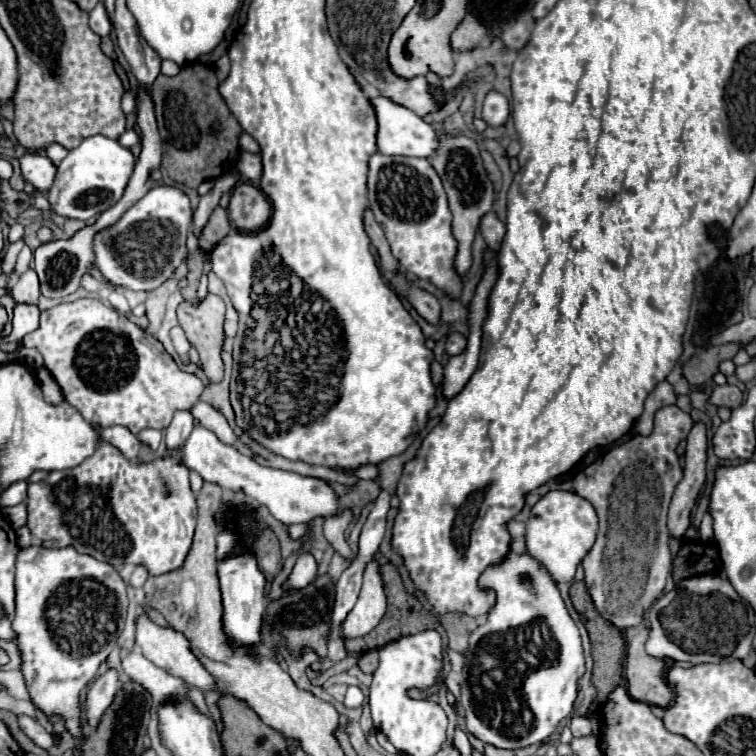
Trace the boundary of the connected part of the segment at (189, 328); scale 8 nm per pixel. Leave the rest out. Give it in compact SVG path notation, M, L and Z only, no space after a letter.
M206 294L202 302L190 302L184 300L178 306L178 322L182 326L182 330L186 332L186 338L190 340L190 344L198 350L200 354L200 362L204 366L204 374L208 376L210 382L222 382L222 374L224 374L224 366L220 360L220 348L224 342L222 336L222 322L224 322L224 302L220 296L216 294Z

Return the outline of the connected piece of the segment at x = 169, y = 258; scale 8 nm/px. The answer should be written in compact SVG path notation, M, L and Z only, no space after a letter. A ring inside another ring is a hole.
M160 184L138 200L110 228L94 238L96 268L114 284L130 290L154 290L166 282L186 258L186 236L192 222L192 206L186 192Z

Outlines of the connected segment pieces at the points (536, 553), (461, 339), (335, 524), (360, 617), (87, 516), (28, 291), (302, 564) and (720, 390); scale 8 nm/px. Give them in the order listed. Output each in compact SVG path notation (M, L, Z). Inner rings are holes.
M550 490L534 504L530 512L530 518L526 522L526 548L536 560L546 566L556 582L570 582L576 574L578 564L592 548L596 532L598 516L586 498L580 498L576 492L568 490Z
M450 334L448 340L446 340L446 352L450 356L462 354L466 350L466 344L468 344L468 338L466 336L462 336L462 334Z
M344 510L344 512L340 512L338 516L326 518L326 524L324 524L324 534L326 534L328 542L332 544L332 548L334 548L340 556L344 556L344 558L348 558L348 560L354 558L354 552L352 552L352 548L348 546L348 542L346 542L346 538L344 538L344 530L346 530L350 518L352 518L352 512L350 512L350 510Z
M376 552L374 560L366 566L364 584L358 602L338 628L338 636L342 640L366 636L382 620L386 612L386 594L384 594L384 582L380 574L380 558L382 554Z
M100 444L98 450L86 458L80 466L76 468L68 468L68 470L58 470L58 472L50 472L46 480L40 480L36 484L28 484L28 500L26 500L26 506L28 506L28 522L26 526L30 528L34 540L56 540L58 546L72 546L76 548L80 554L88 554L100 562L108 562L112 566L118 566L118 564L124 564L124 562L132 562L132 564L144 564L150 572L150 576L160 576L160 574L166 574L166 572L172 572L172 570L178 570L182 568L188 552L190 552L190 546L192 546L192 536L194 536L194 528L196 528L196 496L192 494L190 490L190 482L188 482L188 470L172 456L168 458L158 458L150 464L132 464L130 460L126 460L122 456L122 452L118 452L114 446L110 444Z
M32 268L26 270L26 272L20 276L18 284L16 284L14 290L12 290L12 296L14 296L16 302L24 302L24 304L36 304L36 302L38 302L38 298L40 298L38 276L36 276L36 272L34 272Z
M302 554L296 564L294 564L294 570L290 572L288 580L284 582L284 592L292 592L292 590L302 590L306 588L314 578L316 578L316 560L310 556L310 554Z
M724 384L724 386L716 386L714 390L712 390L712 394L710 394L710 404L714 404L714 406L726 406L726 408L730 408L730 410L734 410L734 408L738 408L740 404L742 404L742 400L744 400L744 394L736 388L736 386L730 386L730 384Z

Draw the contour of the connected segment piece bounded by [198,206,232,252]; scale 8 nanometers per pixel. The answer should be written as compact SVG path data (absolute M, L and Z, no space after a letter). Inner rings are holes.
M214 208L214 212L212 212L212 216L210 216L210 220L208 220L208 224L206 224L206 228L202 230L202 236L200 236L200 248L206 252L206 250L210 250L218 240L222 240L222 236L226 236L228 232L232 230L232 224L230 224L230 220L228 220L228 212L224 210L224 208Z

